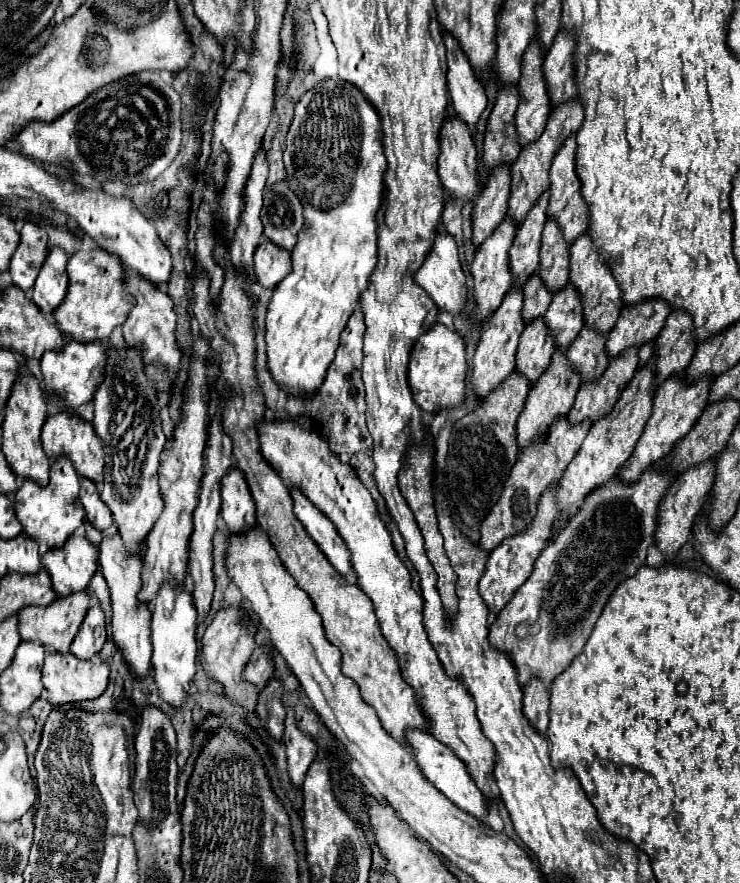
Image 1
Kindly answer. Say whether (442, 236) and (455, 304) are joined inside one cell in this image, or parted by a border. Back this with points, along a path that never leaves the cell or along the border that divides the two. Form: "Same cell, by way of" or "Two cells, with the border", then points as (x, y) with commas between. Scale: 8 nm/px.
Same cell, by way of (444, 271)

